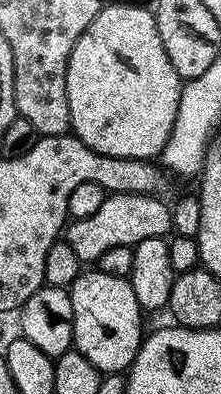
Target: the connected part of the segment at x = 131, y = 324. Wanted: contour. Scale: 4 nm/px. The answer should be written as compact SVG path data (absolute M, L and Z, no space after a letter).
M91 267L88 271L80 272L79 278L69 286L71 302L73 303L73 348L93 367L97 367L104 375L123 375L135 361L137 351L143 346L145 328L143 317L145 310L137 303L137 295L133 295L133 287L126 277L103 273L98 267Z

